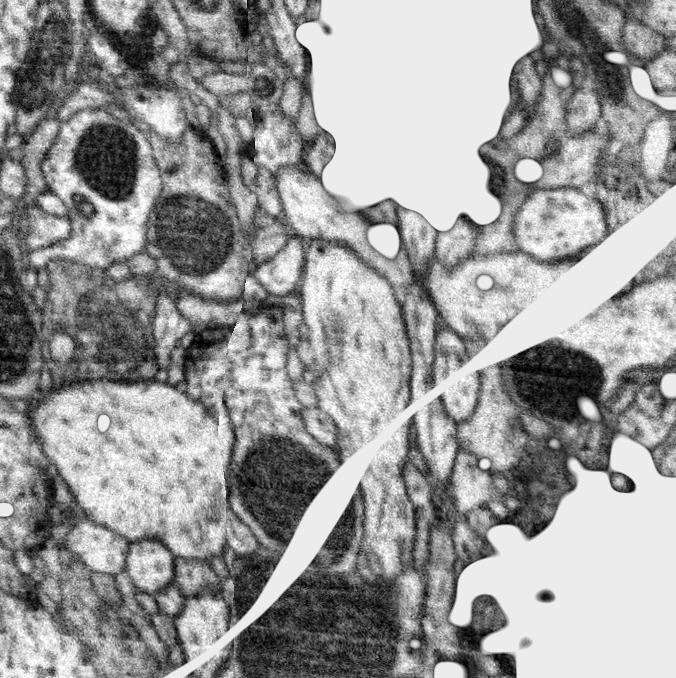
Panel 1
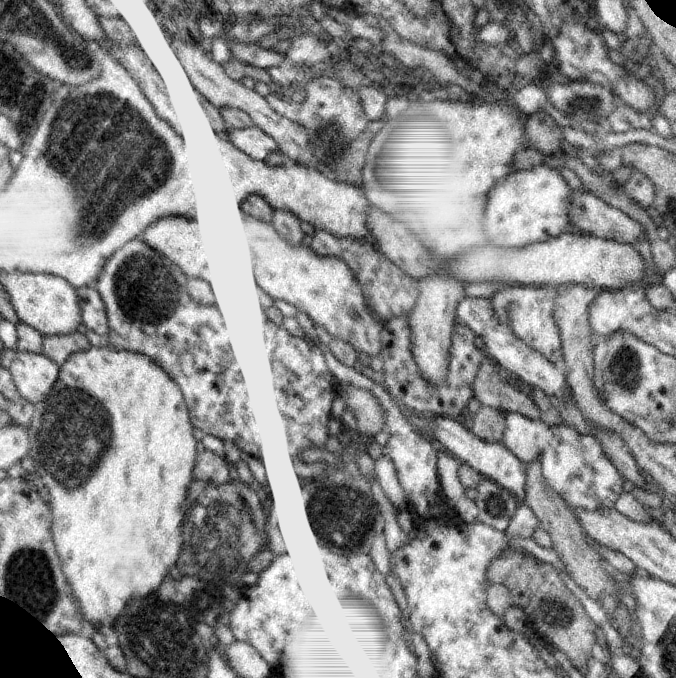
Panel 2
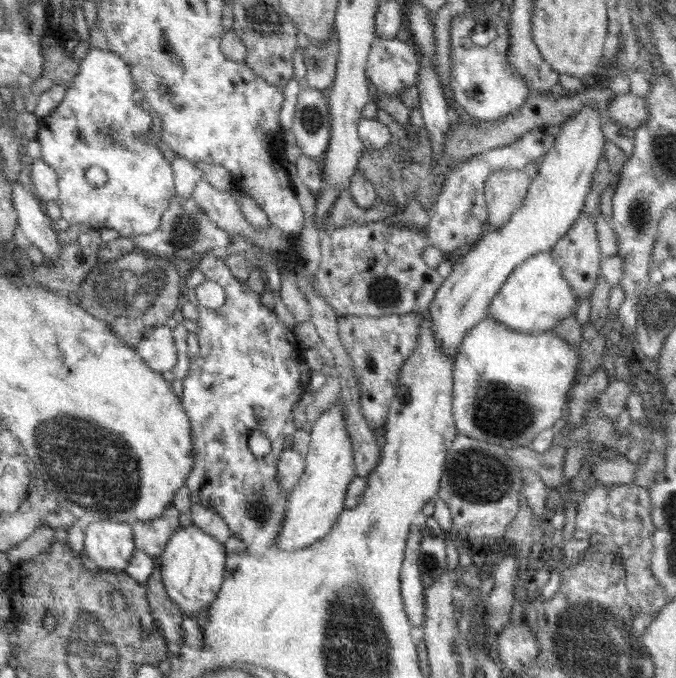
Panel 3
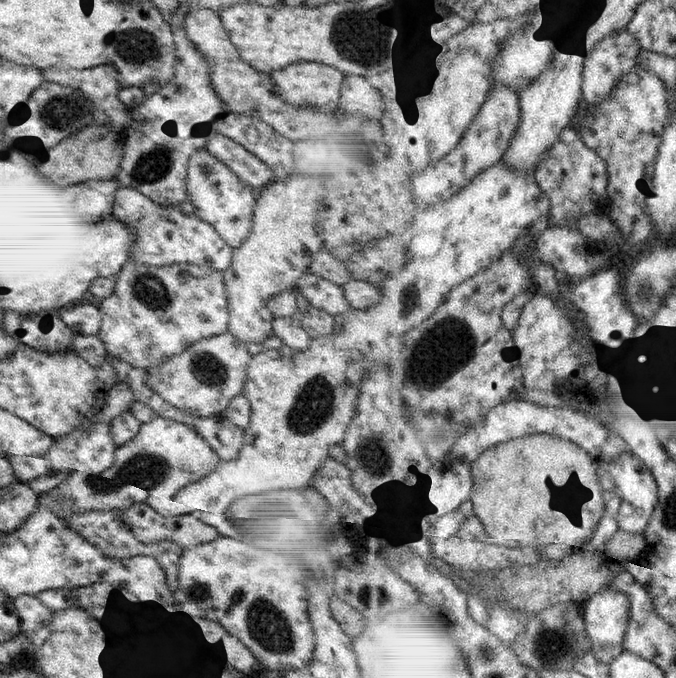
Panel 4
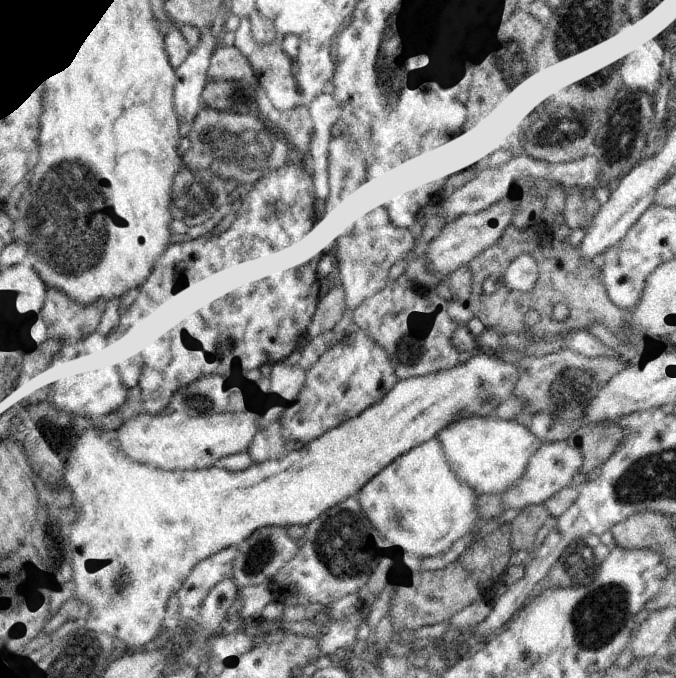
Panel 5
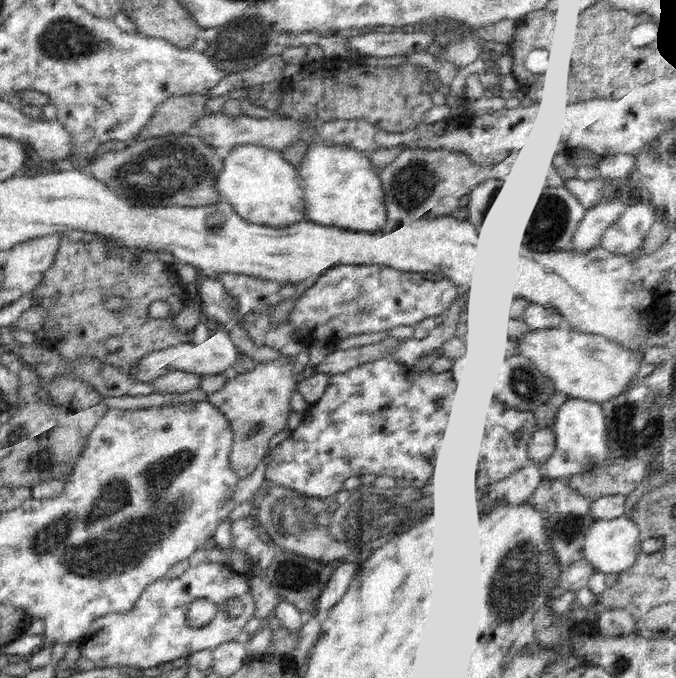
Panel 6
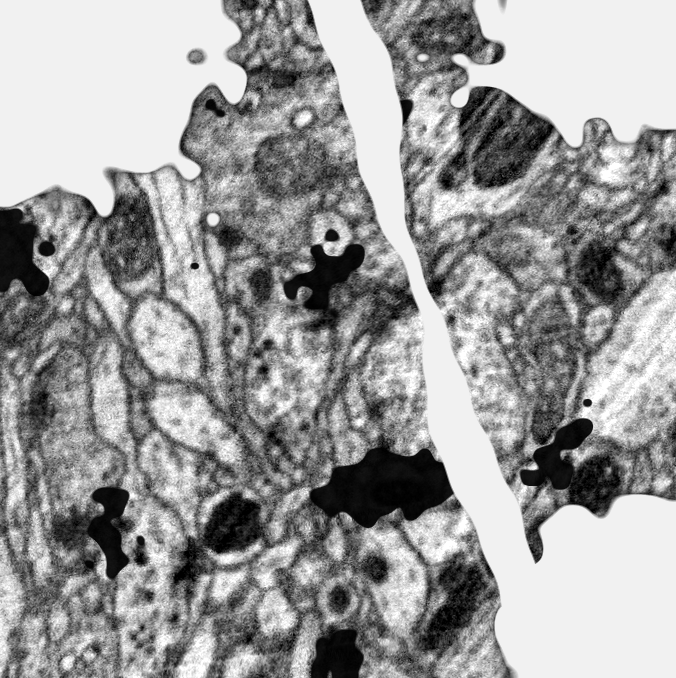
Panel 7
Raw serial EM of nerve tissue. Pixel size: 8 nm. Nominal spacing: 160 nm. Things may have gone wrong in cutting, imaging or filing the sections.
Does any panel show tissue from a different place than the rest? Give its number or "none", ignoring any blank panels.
4

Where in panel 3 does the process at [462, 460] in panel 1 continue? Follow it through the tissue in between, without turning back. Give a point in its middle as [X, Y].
[413, 588]

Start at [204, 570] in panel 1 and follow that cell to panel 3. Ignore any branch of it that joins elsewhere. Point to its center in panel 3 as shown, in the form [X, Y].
[152, 537]

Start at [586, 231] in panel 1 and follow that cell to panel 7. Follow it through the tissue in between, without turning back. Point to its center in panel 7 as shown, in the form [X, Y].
[167, 344]

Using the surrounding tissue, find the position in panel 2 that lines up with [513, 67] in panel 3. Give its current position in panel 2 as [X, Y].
[660, 383]

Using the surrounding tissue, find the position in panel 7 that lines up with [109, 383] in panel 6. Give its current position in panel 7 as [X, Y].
[324, 149]

